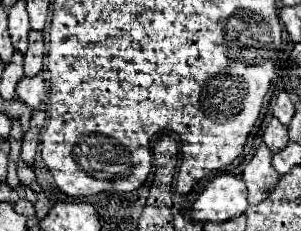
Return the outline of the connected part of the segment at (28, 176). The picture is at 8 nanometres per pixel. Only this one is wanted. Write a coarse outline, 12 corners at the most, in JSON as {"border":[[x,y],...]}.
{"border":[[32,165],[18,167],[18,179],[22,185],[34,189],[36,195],[42,187],[36,183]]}

